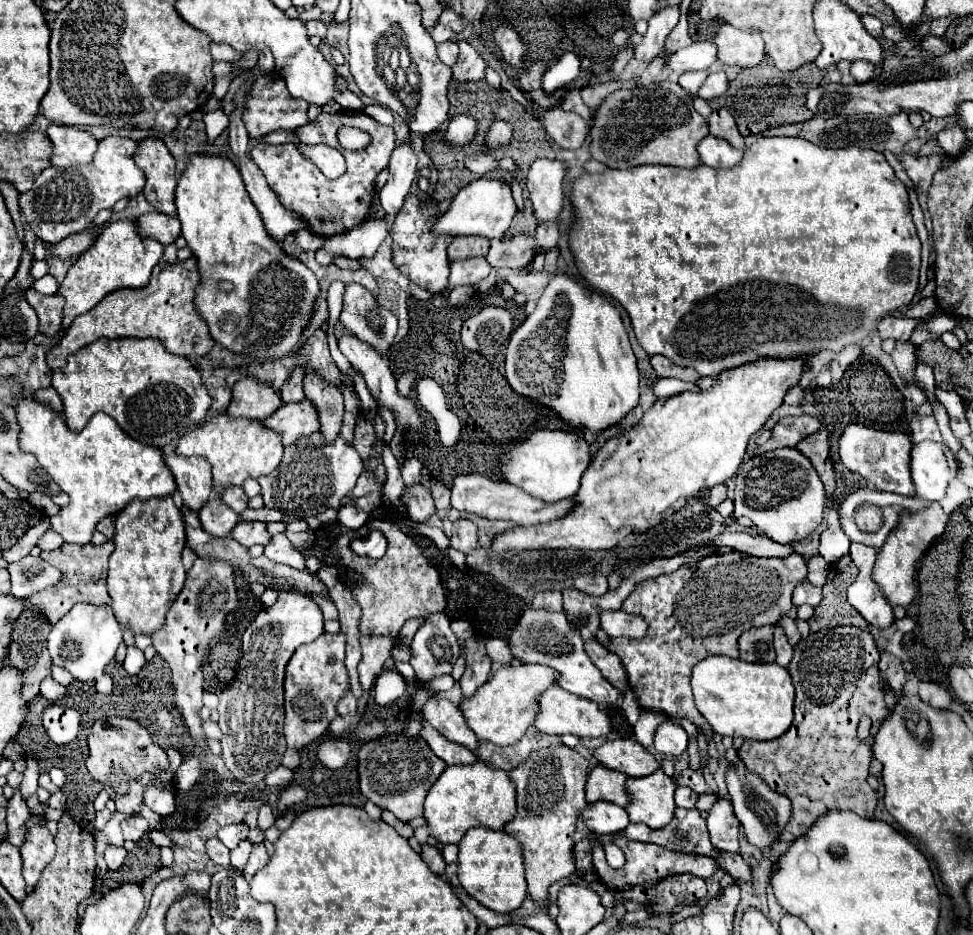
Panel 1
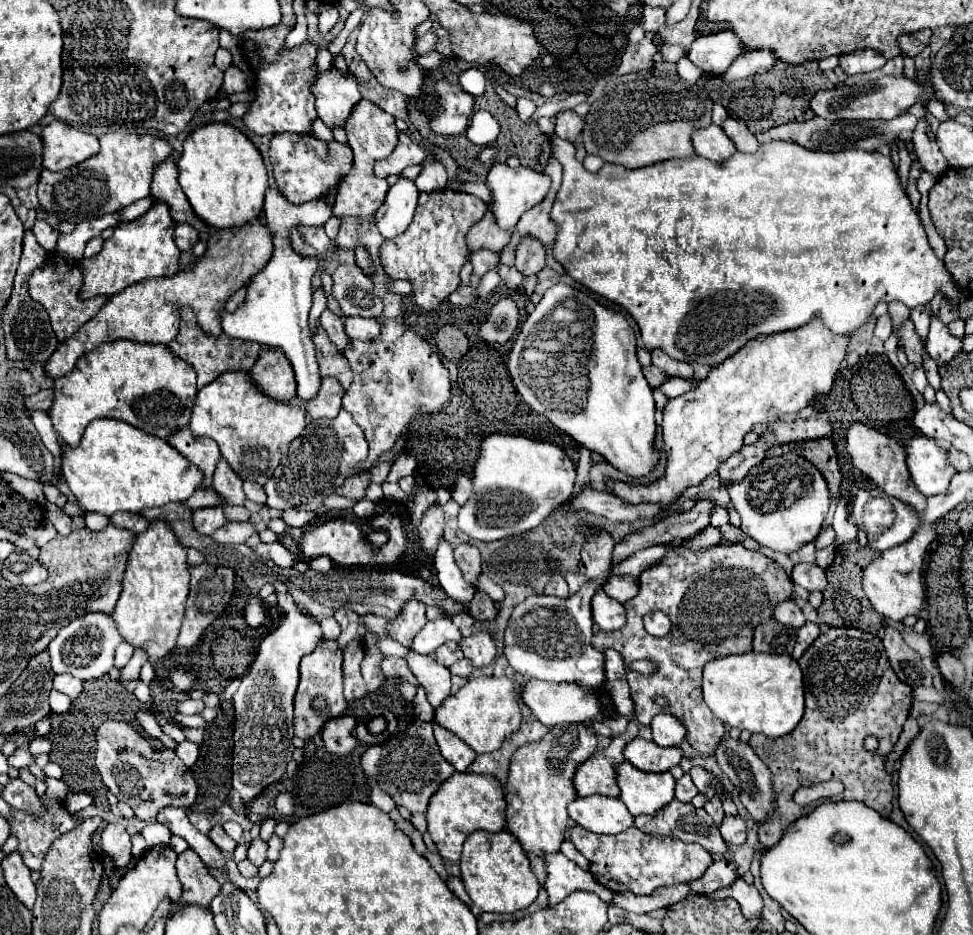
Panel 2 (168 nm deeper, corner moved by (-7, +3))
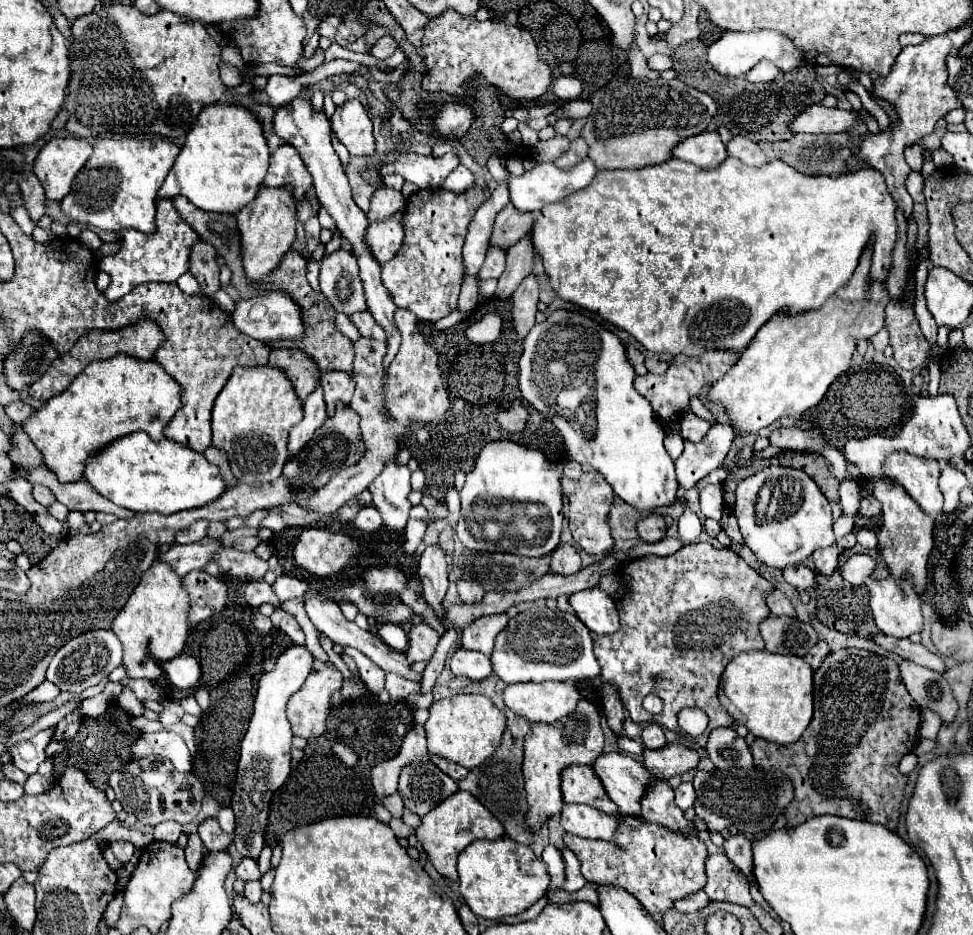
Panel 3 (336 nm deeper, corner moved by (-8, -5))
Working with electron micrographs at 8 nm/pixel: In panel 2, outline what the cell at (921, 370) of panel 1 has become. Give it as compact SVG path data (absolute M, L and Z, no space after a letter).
M904 322L900 344L902 344L904 350L906 350L908 360L910 360L914 366L922 368L922 362L924 362L924 356L926 356L926 348L924 348L924 344L922 344L922 338L916 334L912 322Z

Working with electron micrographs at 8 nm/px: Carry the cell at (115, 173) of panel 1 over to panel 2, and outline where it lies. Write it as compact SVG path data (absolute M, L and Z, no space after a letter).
M108 132L100 136L102 150L62 172L42 170L38 182L38 200L46 214L56 216L60 222L80 224L90 218L100 218L110 212L150 196L152 172L158 160L172 154L172 146L152 134L120 134Z

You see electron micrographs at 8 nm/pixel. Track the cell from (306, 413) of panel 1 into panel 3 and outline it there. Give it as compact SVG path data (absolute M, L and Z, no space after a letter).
M325 372L321 378L321 386L323 386L323 398L327 402L327 414L333 416L335 404L339 400L343 400L345 404L351 402L355 380L353 374L349 372Z

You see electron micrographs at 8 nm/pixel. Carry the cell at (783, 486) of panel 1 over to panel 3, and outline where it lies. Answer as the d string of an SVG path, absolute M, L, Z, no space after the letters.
M769 466L737 484L735 490L735 516L739 522L739 530L743 536L745 546L757 556L759 562L783 570L785 566L799 564L807 556L811 556L817 548L833 546L835 536L833 536L833 520L831 520L831 504L829 500L821 494L817 484L801 470L795 468L785 468L785 466Z

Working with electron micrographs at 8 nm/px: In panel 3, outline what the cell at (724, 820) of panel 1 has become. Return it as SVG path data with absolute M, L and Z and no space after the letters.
M737 834L737 836L731 836L723 842L723 850L727 854L727 858L733 862L733 866L747 878L747 884L751 886L753 884L753 854L751 854L751 842Z

